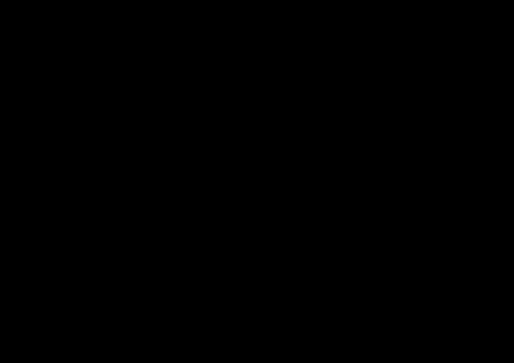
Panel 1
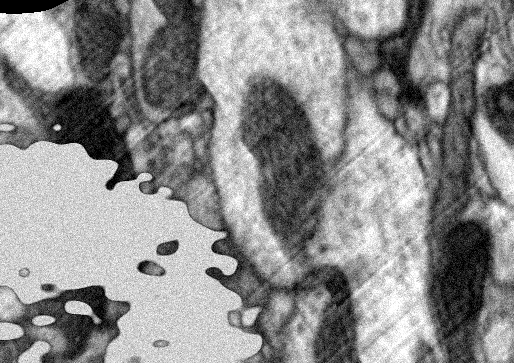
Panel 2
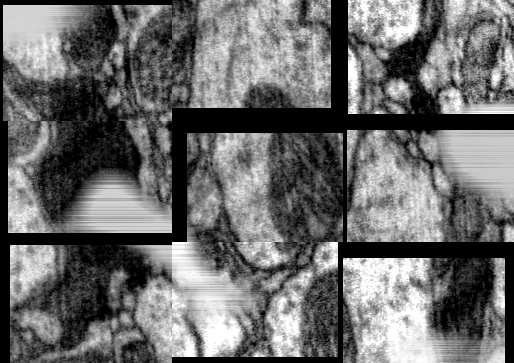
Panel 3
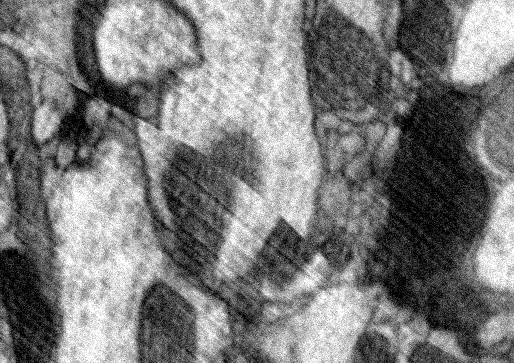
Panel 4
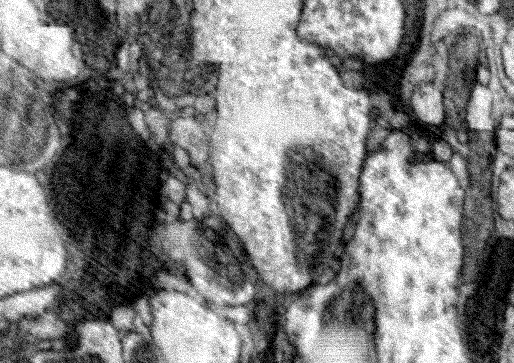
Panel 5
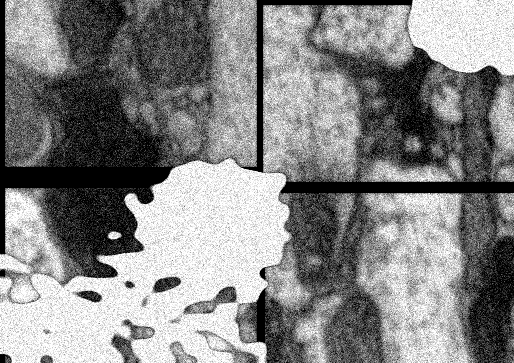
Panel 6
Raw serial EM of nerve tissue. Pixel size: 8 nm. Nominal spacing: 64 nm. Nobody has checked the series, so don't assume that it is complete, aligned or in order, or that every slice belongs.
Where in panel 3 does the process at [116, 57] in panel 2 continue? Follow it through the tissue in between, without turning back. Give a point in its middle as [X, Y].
[117, 53]

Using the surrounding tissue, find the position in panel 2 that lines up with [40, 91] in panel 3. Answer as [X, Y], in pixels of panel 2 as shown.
[46, 100]

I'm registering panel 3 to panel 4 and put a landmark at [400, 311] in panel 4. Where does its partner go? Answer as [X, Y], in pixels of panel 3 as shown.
[136, 300]

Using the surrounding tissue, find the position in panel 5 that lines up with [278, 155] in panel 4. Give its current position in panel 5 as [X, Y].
[254, 138]

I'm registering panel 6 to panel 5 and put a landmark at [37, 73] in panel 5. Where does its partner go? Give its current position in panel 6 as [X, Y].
[27, 70]

